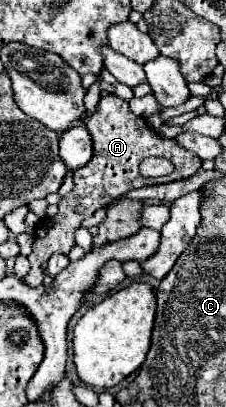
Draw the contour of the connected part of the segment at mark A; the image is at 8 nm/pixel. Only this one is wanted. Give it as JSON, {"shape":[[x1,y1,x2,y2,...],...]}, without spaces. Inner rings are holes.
{"shape":[[106,95,98,101,98,107,94,113,84,113,82,121,86,129,92,135,92,147,94,155,92,159,74,171,74,189,64,195,58,203,58,213,56,217,44,217,38,221,36,231,34,231,34,245,32,253,28,255,30,259,30,273,24,277,24,283,30,287,38,287,44,281,44,271,42,265,50,259,54,253,68,255,70,249,76,245,74,243,74,233,82,225,86,217,90,217,96,209,106,207,112,199,118,199,130,189,138,187,148,187,148,185,160,185,160,183,170,183,170,181,180,181,186,177,192,177,202,161,194,153,182,149,174,139,160,137,144,117,138,117,130,111,126,101,120,101,116,95],[148,157,164,157,174,163,172,175,158,177,158,179,148,179,140,175,140,163]]}

